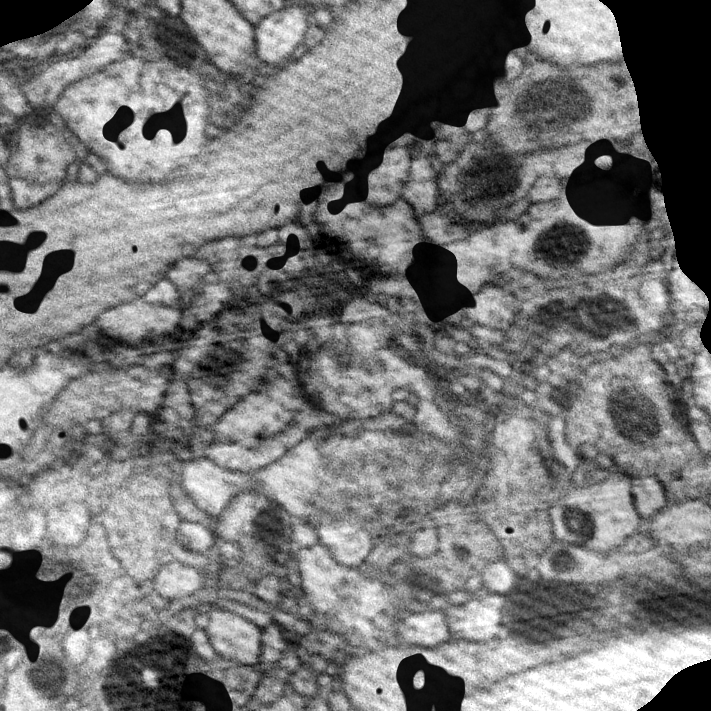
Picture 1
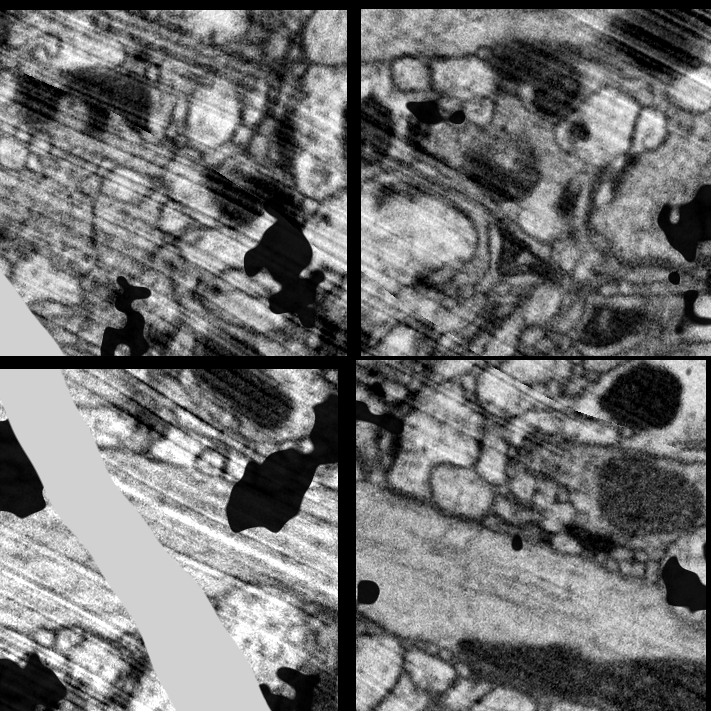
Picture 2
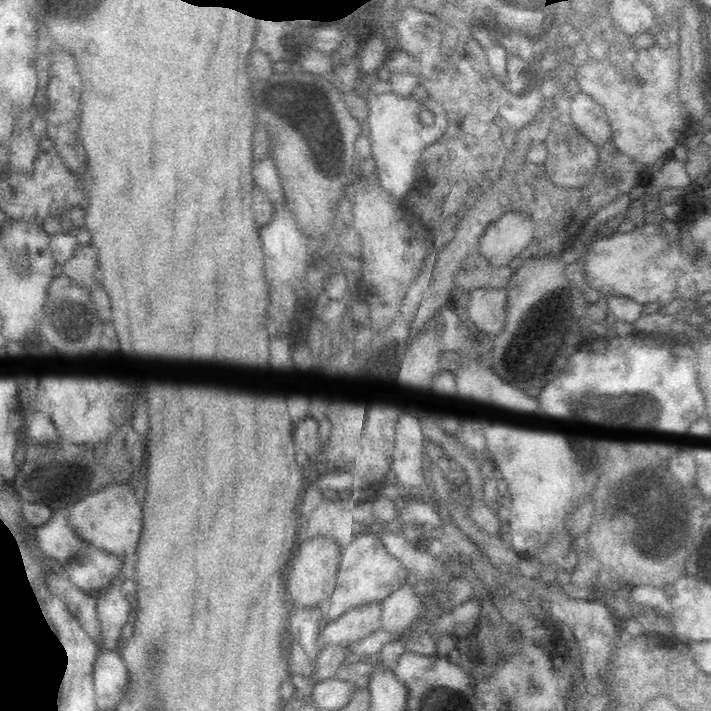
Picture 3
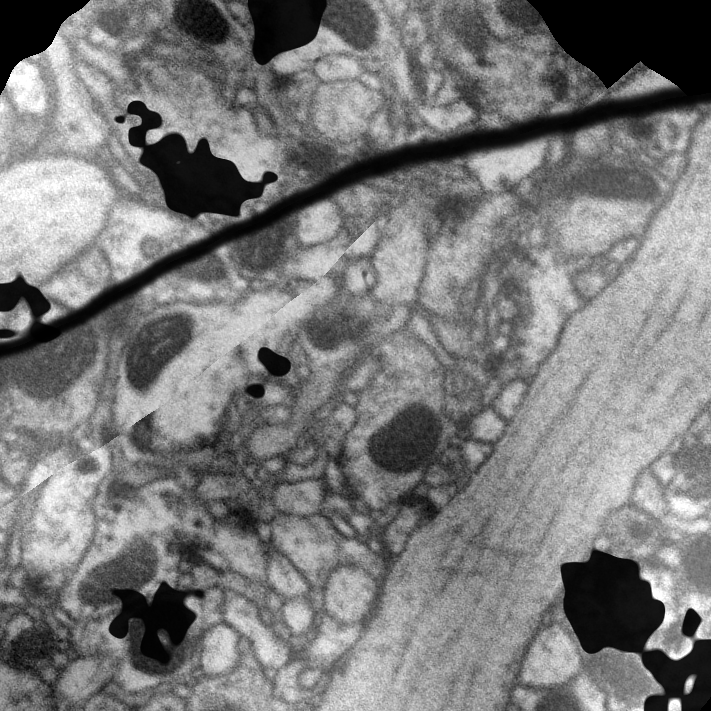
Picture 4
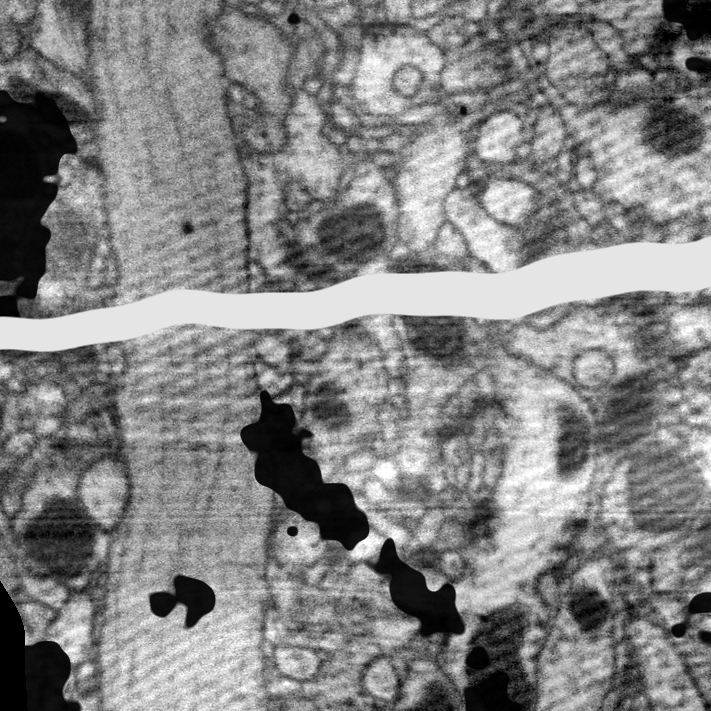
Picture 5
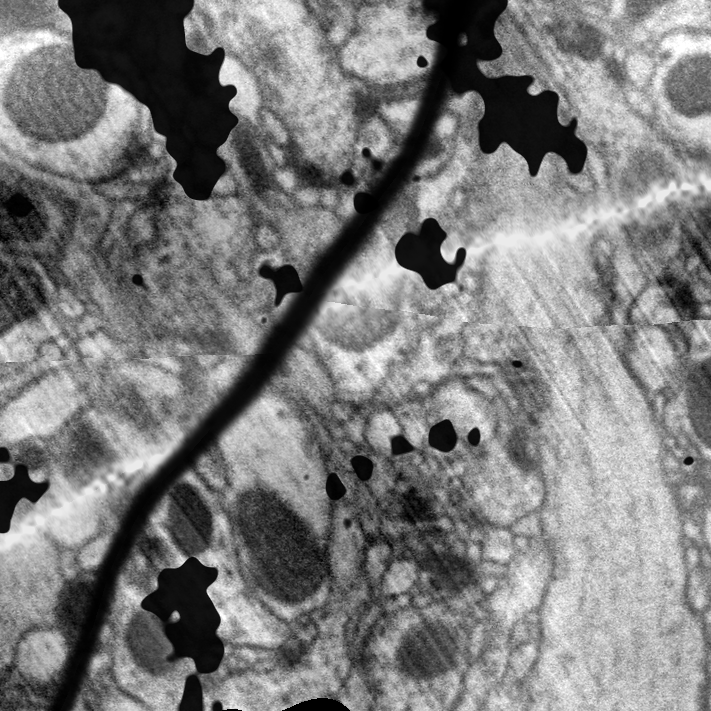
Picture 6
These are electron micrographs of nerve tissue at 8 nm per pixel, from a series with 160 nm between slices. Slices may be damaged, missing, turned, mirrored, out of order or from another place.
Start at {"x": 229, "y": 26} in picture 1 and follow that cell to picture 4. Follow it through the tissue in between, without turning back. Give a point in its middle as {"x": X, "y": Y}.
{"x": 551, "y": 660}

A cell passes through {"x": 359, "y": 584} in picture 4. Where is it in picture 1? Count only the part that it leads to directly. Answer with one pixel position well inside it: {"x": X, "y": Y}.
{"x": 382, "y": 174}

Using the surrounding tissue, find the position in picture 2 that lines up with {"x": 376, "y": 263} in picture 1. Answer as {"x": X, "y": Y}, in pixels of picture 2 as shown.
{"x": 431, "y": 417}

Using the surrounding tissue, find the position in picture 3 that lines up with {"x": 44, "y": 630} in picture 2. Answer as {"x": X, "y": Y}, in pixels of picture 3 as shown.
{"x": 112, "y": 310}

